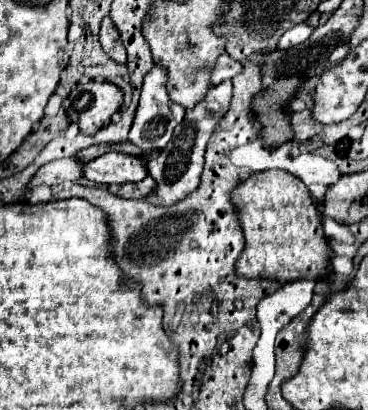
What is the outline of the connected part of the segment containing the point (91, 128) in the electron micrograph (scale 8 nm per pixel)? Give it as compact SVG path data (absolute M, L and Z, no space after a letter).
M91 81L87 85L75 85L67 97L67 115L79 123L83 135L95 135L113 113L119 111L123 93L113 83Z

